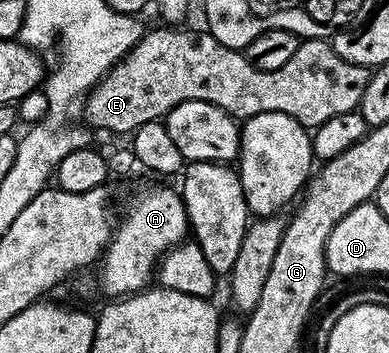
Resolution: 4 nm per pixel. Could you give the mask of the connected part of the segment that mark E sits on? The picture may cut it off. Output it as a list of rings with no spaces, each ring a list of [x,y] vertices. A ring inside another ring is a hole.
[[[167,24],[160,25],[160,27],[160,30],[148,29],[143,33],[139,43],[134,46],[132,50],[127,53],[127,55],[123,57],[97,85],[95,85],[90,94],[87,95],[81,106],[81,114],[83,110],[84,116],[87,117],[87,119],[85,119],[86,125],[90,127],[92,131],[108,130],[111,134],[124,134],[124,136],[130,136],[135,133],[137,128],[141,128],[141,124],[149,124],[150,122],[158,122],[166,119],[169,111],[173,108],[177,108],[177,104],[188,102],[189,100],[205,100],[209,104],[221,108],[226,114],[231,115],[231,117],[236,120],[246,120],[253,116],[257,116],[261,112],[281,112],[285,116],[293,116],[293,120],[297,120],[303,126],[314,128],[321,124],[325,124],[325,120],[333,120],[333,116],[341,116],[350,110],[358,111],[359,105],[361,104],[361,96],[365,96],[365,86],[369,84],[369,80],[371,79],[371,70],[368,69],[368,67],[358,66],[349,60],[345,60],[341,56],[337,56],[337,52],[331,46],[330,41],[322,38],[308,38],[300,41],[297,52],[293,52],[293,57],[281,68],[277,68],[276,70],[259,70],[247,59],[246,53],[238,50],[230,50],[225,44],[218,42],[218,40],[216,40],[216,38],[214,38],[214,36],[206,29],[179,30],[183,28],[172,28]]]

